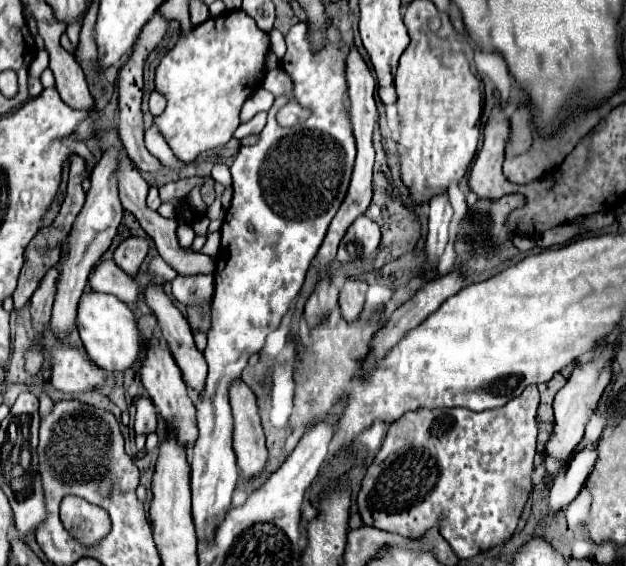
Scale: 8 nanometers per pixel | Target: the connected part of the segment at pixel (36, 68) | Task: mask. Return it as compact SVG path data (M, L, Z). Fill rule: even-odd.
M39 51L39 55L35 57L35 61L33 61L31 67L29 67L29 75L31 75L33 79L39 79L41 73L47 69L47 65L49 65L49 55L47 55L47 51Z

